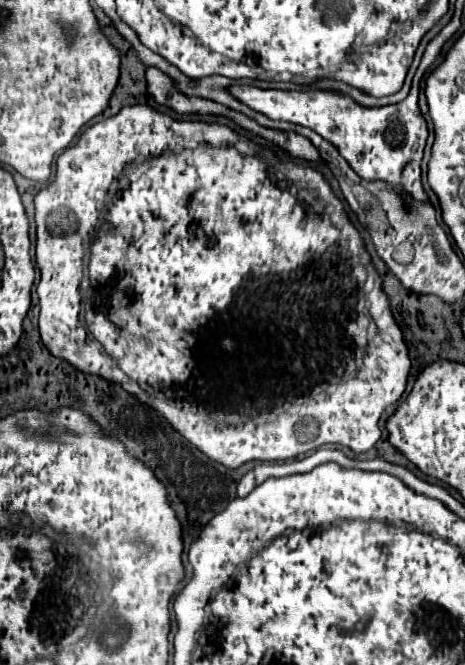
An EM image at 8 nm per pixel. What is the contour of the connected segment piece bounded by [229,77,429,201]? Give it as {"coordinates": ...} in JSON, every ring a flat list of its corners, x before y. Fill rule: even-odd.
{"coordinates":[[419,77,413,81,409,95,397,105,385,107,361,107,351,97,337,91,281,91,281,89,259,89,253,85,233,85,229,89,241,103,251,109,271,117,291,123,311,127,321,137,339,147,339,153,349,161,349,165,365,177,367,181,387,181,393,185,403,185,409,193,405,199,427,201,427,195,421,187,421,159,427,141,427,121,423,119,417,95,419,95]]}

